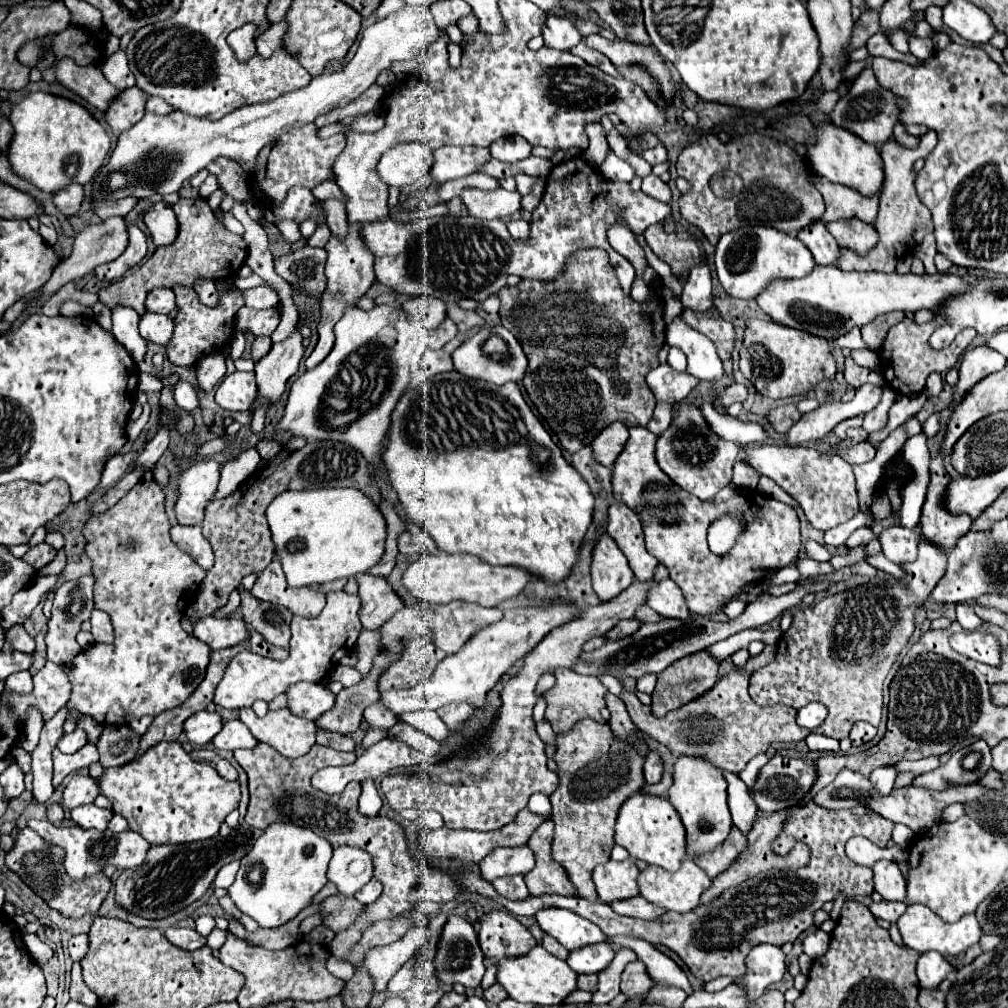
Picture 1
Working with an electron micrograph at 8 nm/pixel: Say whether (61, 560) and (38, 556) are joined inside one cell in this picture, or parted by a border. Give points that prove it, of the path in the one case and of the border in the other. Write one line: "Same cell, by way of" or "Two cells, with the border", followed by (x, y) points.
Two cells, with the border (37, 573), (43, 567), (46, 567), (46, 564), (49, 564), (53, 559), (55, 559), (56, 552)

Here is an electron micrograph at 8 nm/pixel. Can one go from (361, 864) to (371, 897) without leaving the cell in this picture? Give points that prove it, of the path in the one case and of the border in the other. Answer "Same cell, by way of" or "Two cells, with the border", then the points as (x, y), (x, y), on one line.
Two cells, with the border (354, 896), (354, 894), (359, 889), (361, 889), (361, 887), (364, 887), (367, 883), (369, 883), (369, 881), (372, 881), (374, 878)

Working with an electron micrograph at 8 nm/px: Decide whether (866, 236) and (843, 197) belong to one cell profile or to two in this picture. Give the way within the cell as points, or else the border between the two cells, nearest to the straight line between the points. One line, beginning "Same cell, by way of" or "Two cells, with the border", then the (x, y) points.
Two cells, with the border (827, 226), (829, 223), (840, 221), (843, 219), (860, 219), (861, 221), (863, 221), (863, 223), (874, 225)

